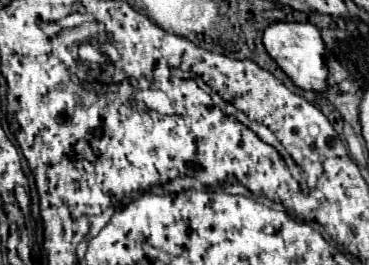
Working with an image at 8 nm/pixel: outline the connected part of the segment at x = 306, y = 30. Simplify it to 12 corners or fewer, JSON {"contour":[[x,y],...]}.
{"contour":[[272,23],[264,47],[304,91],[326,91],[312,23]]}

